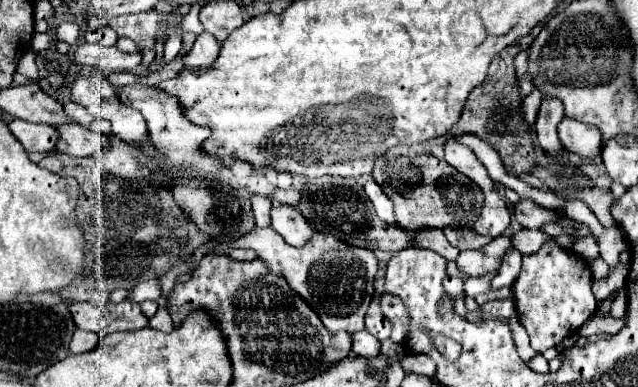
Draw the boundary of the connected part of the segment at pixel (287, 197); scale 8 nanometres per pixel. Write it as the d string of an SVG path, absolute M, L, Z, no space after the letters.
M291 187L291 189L287 189L287 191L277 189L277 191L275 191L275 199L277 199L279 203L287 203L287 205L297 207L297 199L301 199L301 191L299 191L297 187Z

